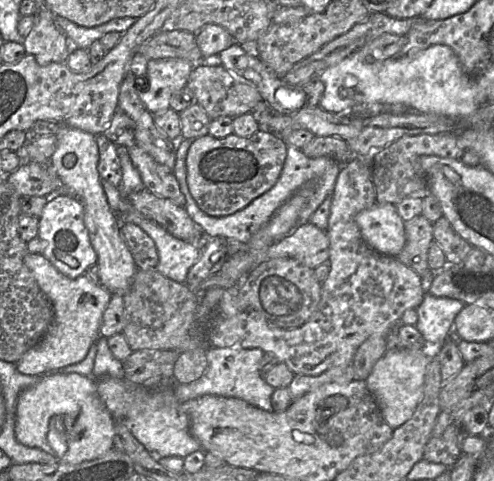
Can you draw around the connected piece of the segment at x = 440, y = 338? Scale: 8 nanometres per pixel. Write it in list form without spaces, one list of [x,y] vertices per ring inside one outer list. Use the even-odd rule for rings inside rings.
[[[425,292],[422,303],[415,309],[418,315],[415,325],[428,349],[438,348],[447,340],[455,317],[465,305],[457,299]]]

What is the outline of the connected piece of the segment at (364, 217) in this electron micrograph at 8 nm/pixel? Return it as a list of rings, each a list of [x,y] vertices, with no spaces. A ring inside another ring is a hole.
[[[390,203],[378,204],[360,211],[356,216],[366,243],[381,254],[397,257],[406,243],[404,220],[397,212],[396,205]]]

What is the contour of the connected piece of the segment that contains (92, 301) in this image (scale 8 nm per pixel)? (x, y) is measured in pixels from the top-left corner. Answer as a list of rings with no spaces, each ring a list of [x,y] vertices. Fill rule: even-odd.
[[[27,253],[24,263],[52,302],[54,317],[43,338],[15,363],[17,370],[26,375],[45,374],[82,361],[90,346],[97,344],[99,337],[102,337],[102,315],[112,293],[100,283],[92,283],[85,275],[74,279],[66,277],[41,253]]]

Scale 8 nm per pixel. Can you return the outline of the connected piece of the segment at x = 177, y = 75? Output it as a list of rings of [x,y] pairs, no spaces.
[[[148,59],[148,89],[138,92],[140,101],[152,115],[168,109],[170,98],[186,85],[192,70],[192,64],[185,59]]]

